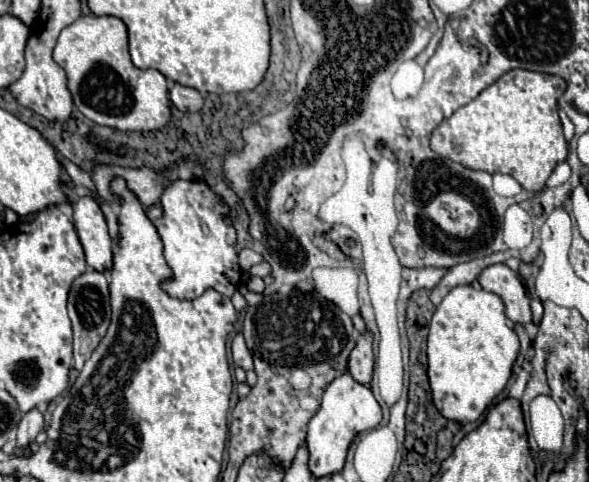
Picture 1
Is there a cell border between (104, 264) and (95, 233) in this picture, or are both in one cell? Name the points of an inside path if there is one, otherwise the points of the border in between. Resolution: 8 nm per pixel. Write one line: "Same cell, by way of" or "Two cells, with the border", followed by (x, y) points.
Same cell, by way of (105, 252)

